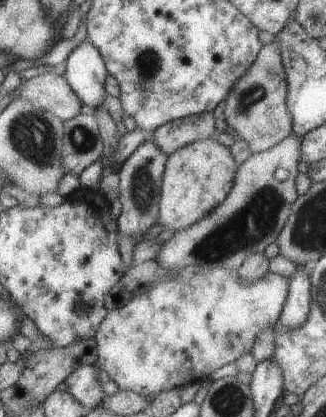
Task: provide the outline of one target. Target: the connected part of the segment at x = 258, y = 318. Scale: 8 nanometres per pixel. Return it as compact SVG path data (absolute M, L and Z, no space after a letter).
M186 267L180 270L170 271L170 277L165 281L154 285L147 293L137 296L132 299L127 305L120 307L118 310L108 311L106 318L102 321L98 332L94 338L97 344L97 364L100 369L108 373L109 377L117 384L119 390L132 391L143 396L160 394L161 392L180 388L181 386L198 382L201 383L210 377L212 373L221 367L230 363L235 363L238 357L246 354L253 349L256 335L264 329L275 328L280 320L286 299L288 298L289 279L282 277L282 275L266 273L264 278L253 283L242 284L239 281L239 276L236 270L226 270L217 268L212 270L196 269L193 267Z

